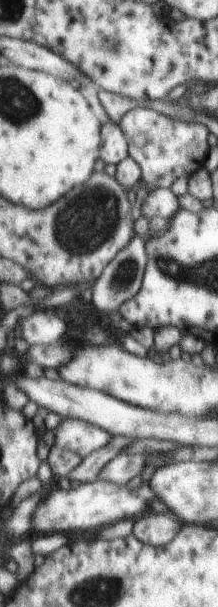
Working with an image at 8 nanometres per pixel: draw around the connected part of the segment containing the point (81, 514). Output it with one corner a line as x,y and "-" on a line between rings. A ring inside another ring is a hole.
147,461
141,471
141,483
135,489
127,489
125,485
115,485
109,481
99,481
79,484
75,489
57,488
50,491
39,501
32,513
30,527
35,533
53,533
53,531
89,531
103,525
109,526
117,521
129,519
134,521
138,516
148,511
149,503
156,499
152,486
148,481
155,469
154,462

